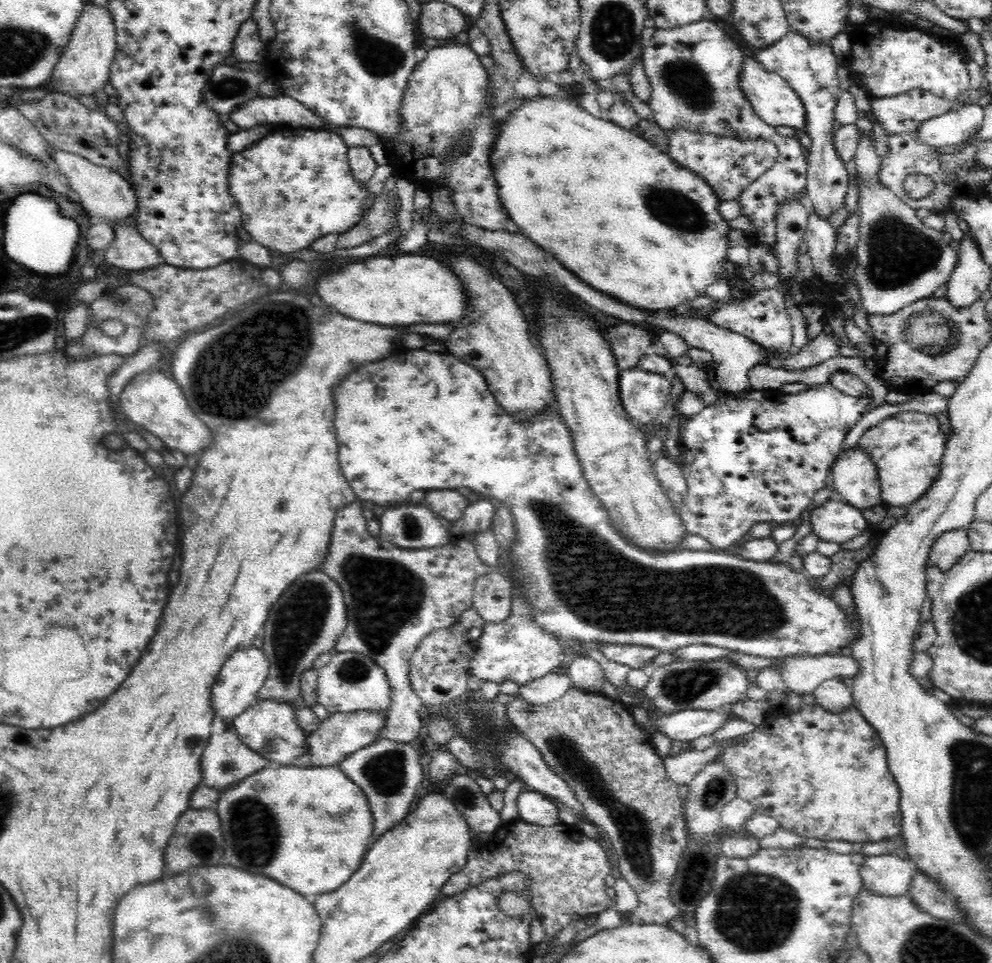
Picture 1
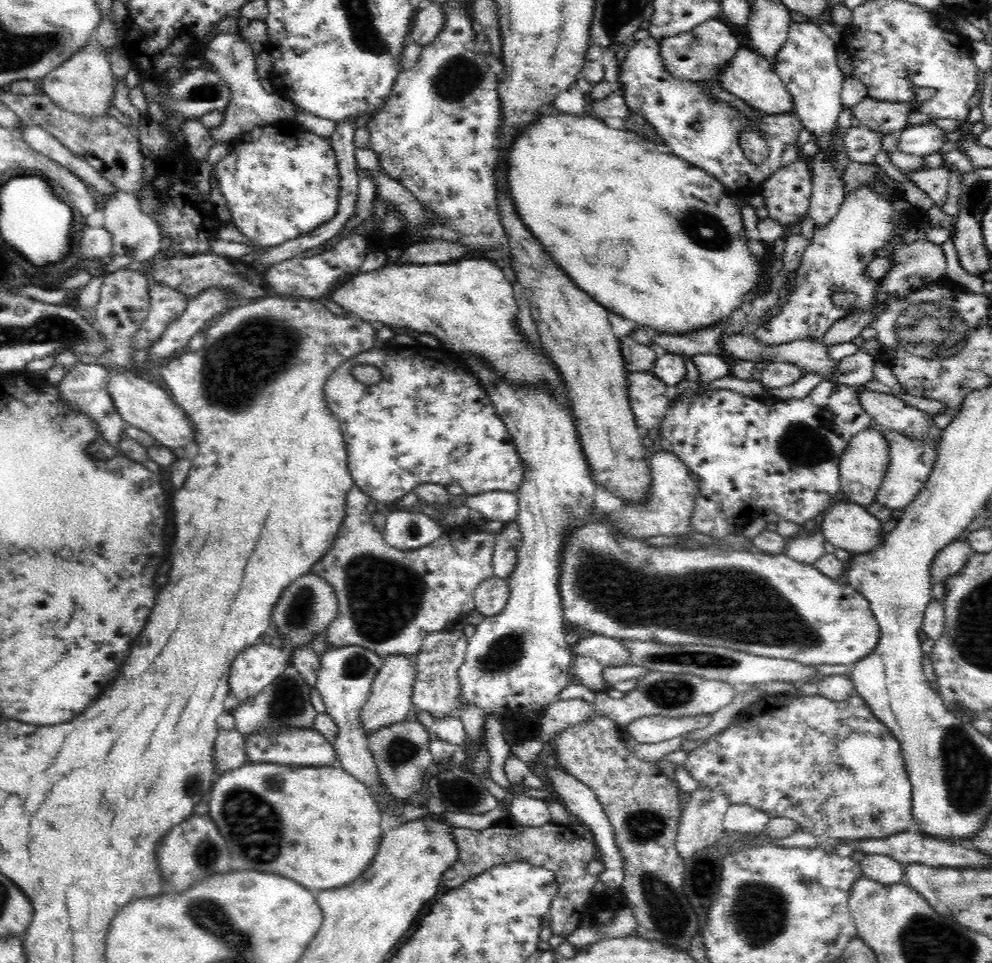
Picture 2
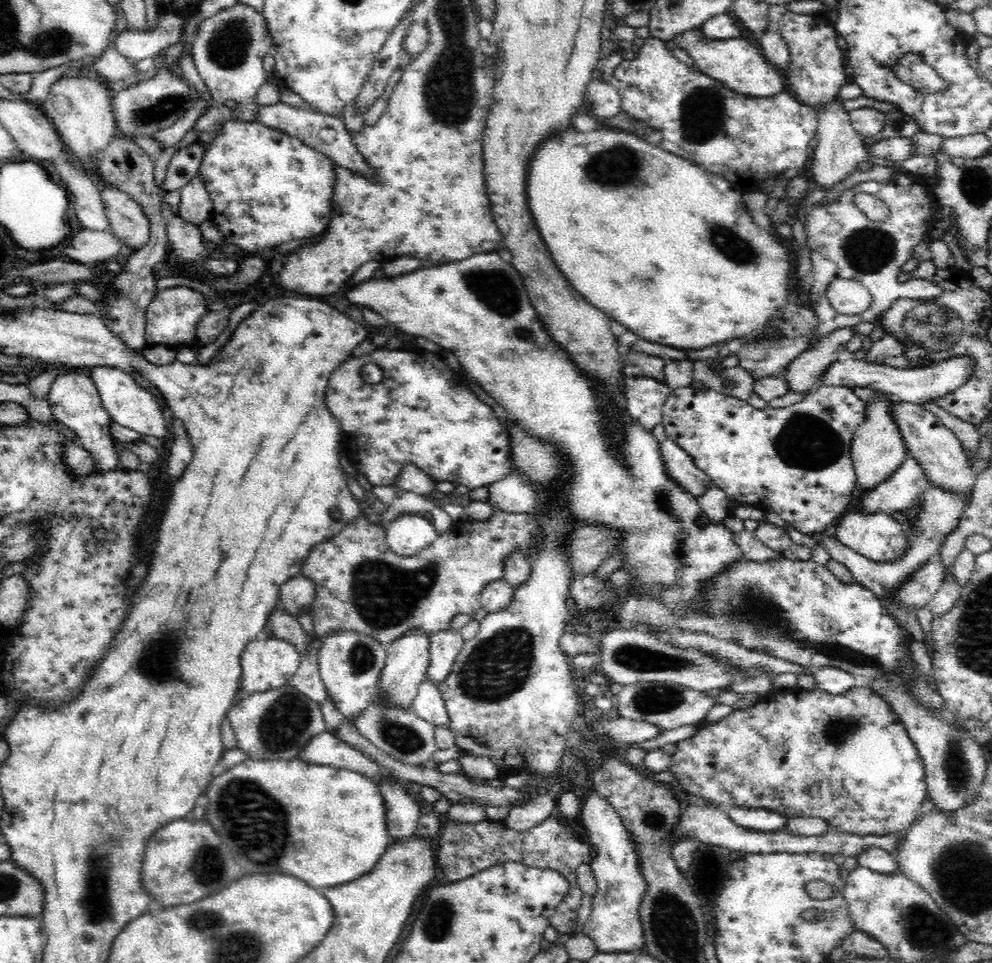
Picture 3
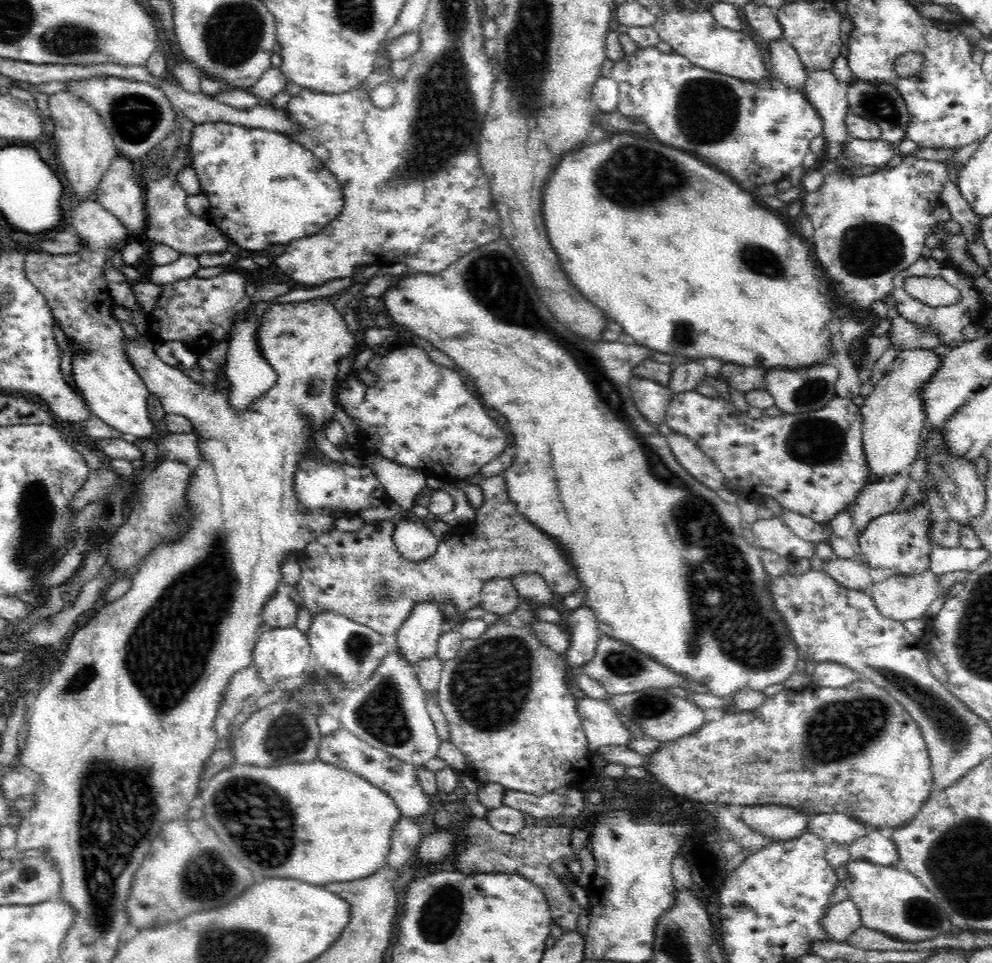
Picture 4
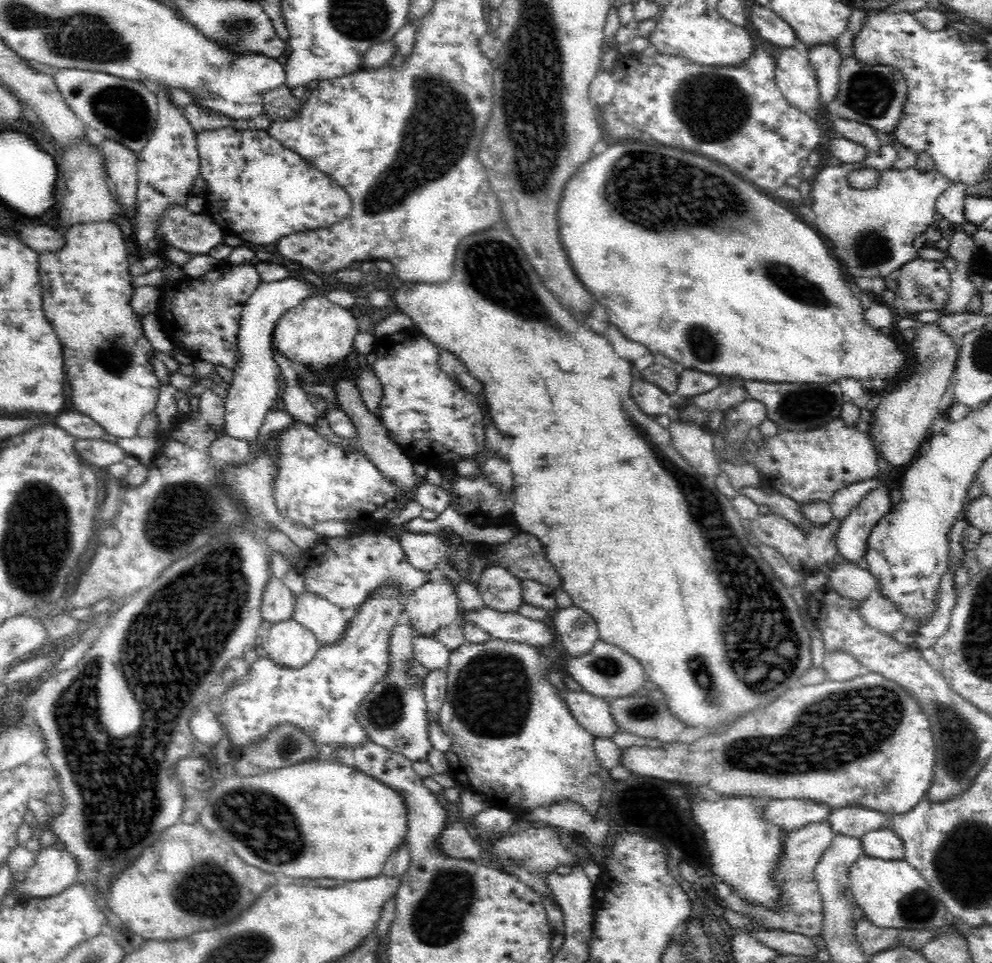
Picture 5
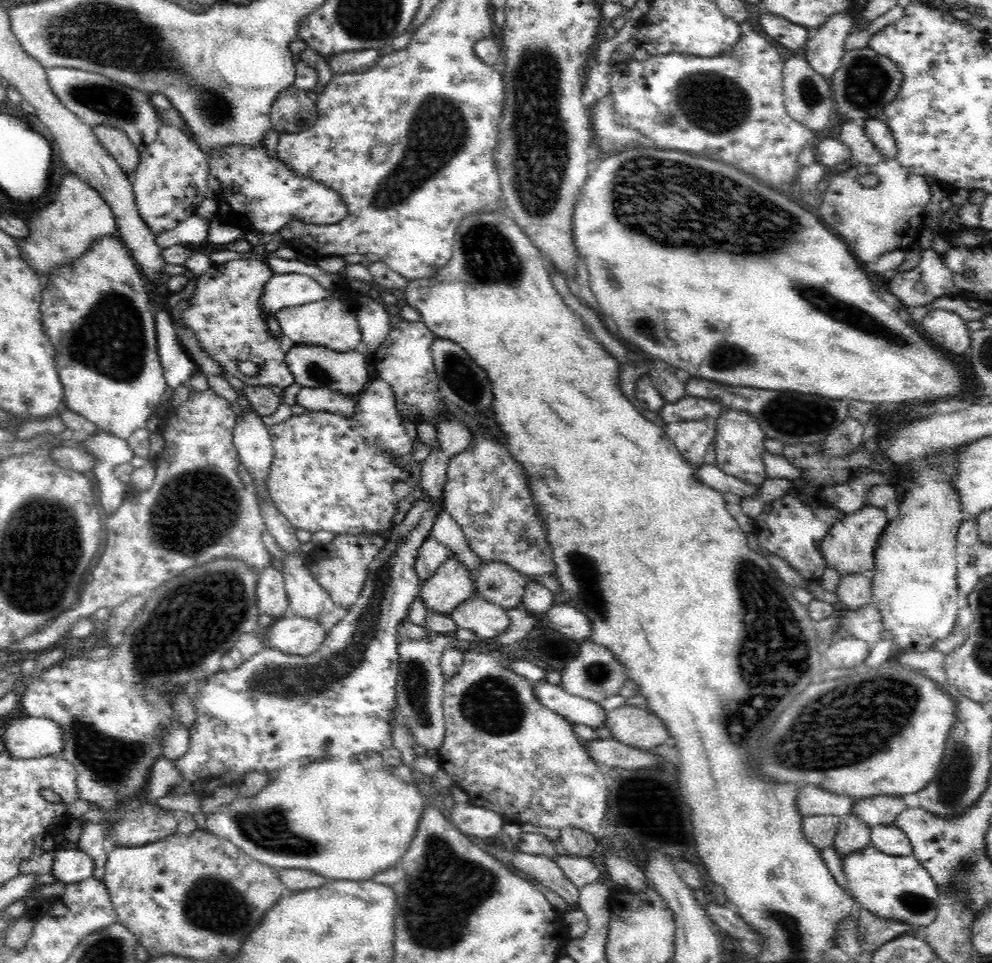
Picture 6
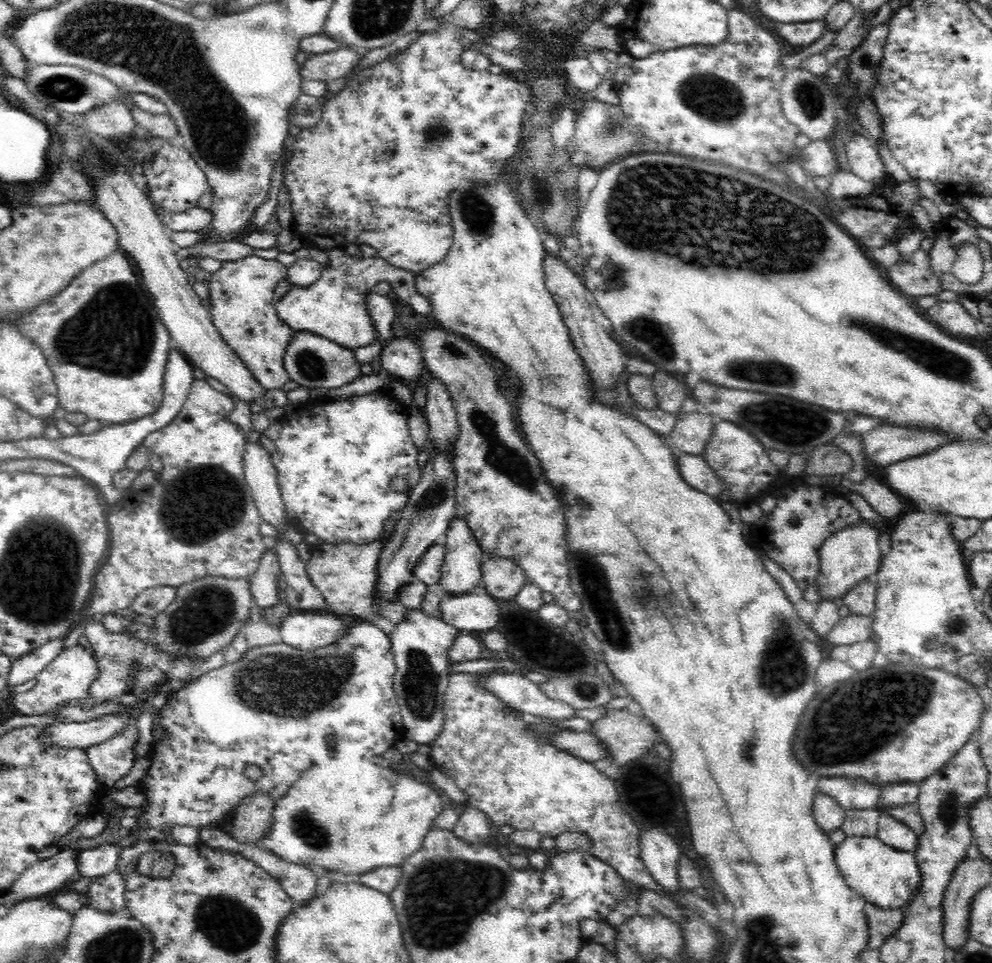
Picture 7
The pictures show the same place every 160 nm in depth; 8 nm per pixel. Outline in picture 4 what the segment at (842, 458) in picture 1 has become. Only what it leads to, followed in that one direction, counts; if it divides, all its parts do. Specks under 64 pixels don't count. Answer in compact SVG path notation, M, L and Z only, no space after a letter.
M926 348L903 350L893 361L888 374L874 386L872 393L865 398L861 406L862 441L864 455L872 474L889 479L900 474L904 468L916 460L920 447L920 434L924 428L926 411L922 388L940 370L943 357Z

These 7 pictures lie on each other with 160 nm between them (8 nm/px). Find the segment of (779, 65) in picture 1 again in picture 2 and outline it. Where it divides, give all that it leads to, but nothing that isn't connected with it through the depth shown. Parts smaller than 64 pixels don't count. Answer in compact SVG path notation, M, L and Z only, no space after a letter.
M792 21L784 46L772 60L774 71L794 100L794 113L804 129L816 135L818 150L822 151L831 151L843 145L842 139L834 139L838 116L844 109L841 90L846 77L837 61L837 47L838 44L816 23Z

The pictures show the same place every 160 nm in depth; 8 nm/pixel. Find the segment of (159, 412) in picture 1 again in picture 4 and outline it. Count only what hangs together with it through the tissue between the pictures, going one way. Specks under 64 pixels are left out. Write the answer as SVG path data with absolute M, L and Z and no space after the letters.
M92 199L80 201L72 216L72 226L84 245L77 253L30 252L24 262L24 273L45 296L53 317L67 338L85 350L85 353L73 354L71 376L91 414L122 434L142 439L150 437L156 429L149 415L150 392L134 365L128 363L124 330L113 313L116 305L104 275L104 270L110 267L106 265L106 252L117 245L122 246L131 237L120 219Z

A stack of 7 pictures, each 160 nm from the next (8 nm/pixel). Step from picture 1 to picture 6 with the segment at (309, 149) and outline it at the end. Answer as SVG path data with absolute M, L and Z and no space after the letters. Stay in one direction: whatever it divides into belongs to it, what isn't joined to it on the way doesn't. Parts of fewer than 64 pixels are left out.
M232 145L218 146L210 152L209 160L211 175L221 183L221 193L218 200L218 220L224 224L235 224L238 232L252 229L259 235L275 234L280 232L290 221L304 221L315 225L333 225L348 216L348 207L345 201L335 190L316 182L296 175L284 161L270 158L264 145L251 146Z

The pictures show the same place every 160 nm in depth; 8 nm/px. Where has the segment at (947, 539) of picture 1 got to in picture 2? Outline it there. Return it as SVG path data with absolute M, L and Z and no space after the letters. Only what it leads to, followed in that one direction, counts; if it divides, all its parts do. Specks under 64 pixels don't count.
M962 535L950 542L946 548L943 548L936 554L934 562L930 567L930 577L932 585L944 583L952 576L955 576L966 564L966 561L975 553L971 548L966 537Z

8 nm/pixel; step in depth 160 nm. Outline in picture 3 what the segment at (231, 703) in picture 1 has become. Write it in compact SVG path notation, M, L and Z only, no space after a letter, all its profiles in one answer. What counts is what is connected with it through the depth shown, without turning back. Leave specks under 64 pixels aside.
M268 638L268 640L254 640L250 642L244 653L240 655L242 665L242 678L240 686L246 696L254 693L266 692L266 690L283 687L296 674L300 668L301 654L286 640L280 638Z

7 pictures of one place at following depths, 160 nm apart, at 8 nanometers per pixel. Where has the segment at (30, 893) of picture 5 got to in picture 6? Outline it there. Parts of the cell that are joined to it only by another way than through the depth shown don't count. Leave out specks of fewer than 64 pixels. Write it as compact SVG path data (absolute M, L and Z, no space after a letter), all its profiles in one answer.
M78 848L59 850L52 862L51 874L66 885L86 880L94 874L94 858Z

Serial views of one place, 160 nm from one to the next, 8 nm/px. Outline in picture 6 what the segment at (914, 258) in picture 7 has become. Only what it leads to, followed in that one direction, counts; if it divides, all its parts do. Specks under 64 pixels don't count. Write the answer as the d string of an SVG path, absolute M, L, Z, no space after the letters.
M932 248L921 251L921 259L916 267L896 273L887 283L890 292L910 310L917 306L930 304L942 295L955 293L954 271L944 264L940 255Z

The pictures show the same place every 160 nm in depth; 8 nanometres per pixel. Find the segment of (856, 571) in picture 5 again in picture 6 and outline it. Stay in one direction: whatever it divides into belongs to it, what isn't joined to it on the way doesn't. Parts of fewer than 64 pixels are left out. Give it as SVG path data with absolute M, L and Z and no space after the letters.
M850 574L840 579L836 591L837 599L848 607L848 610L857 610L870 605L873 596L872 579L864 574Z

